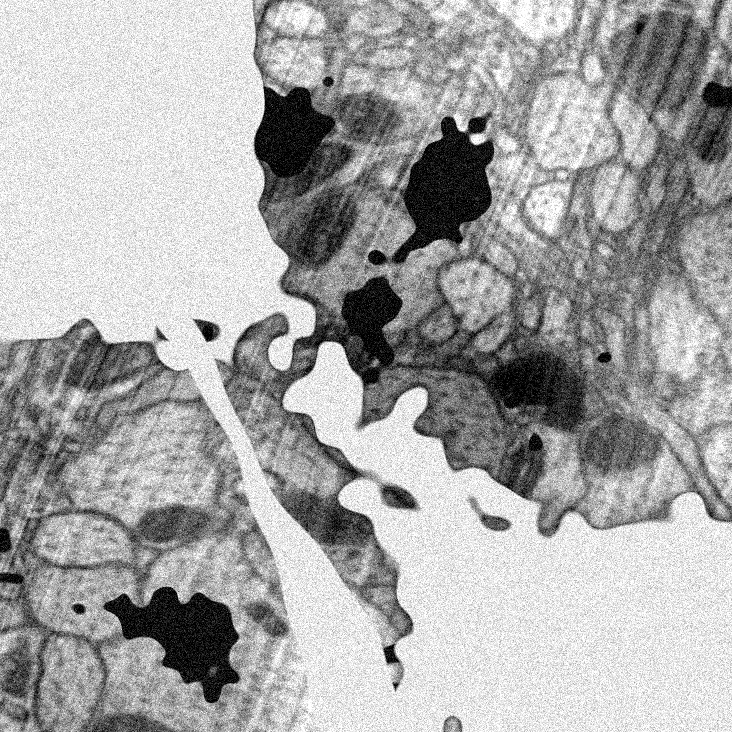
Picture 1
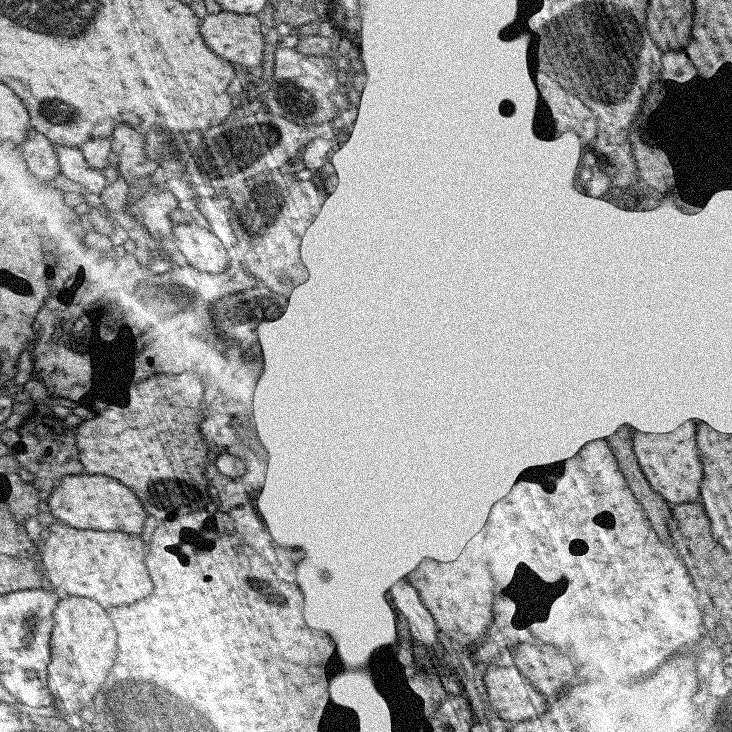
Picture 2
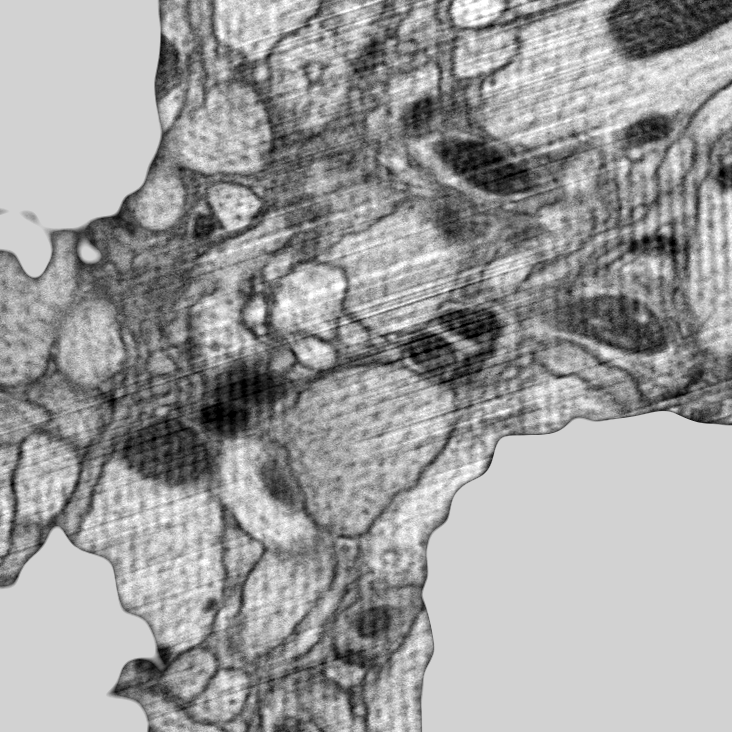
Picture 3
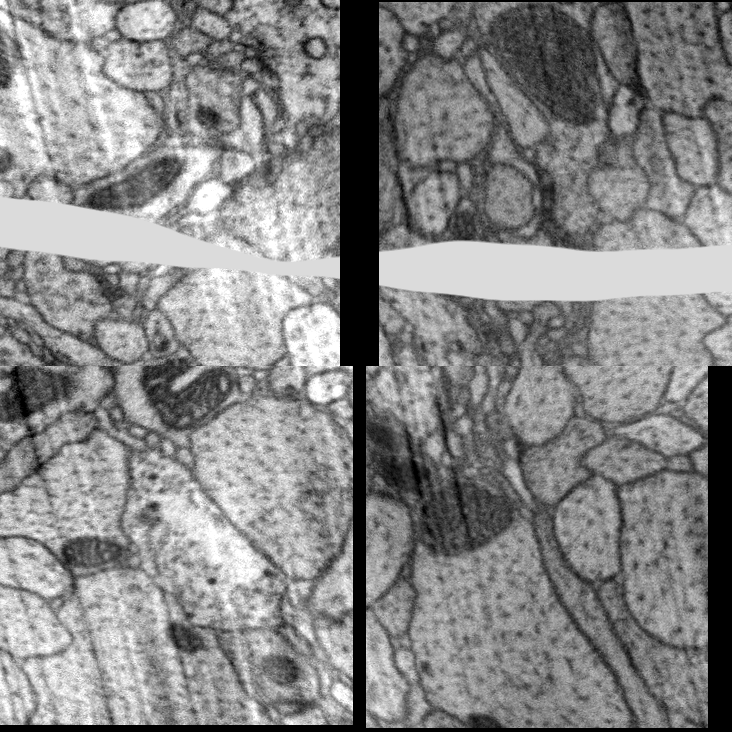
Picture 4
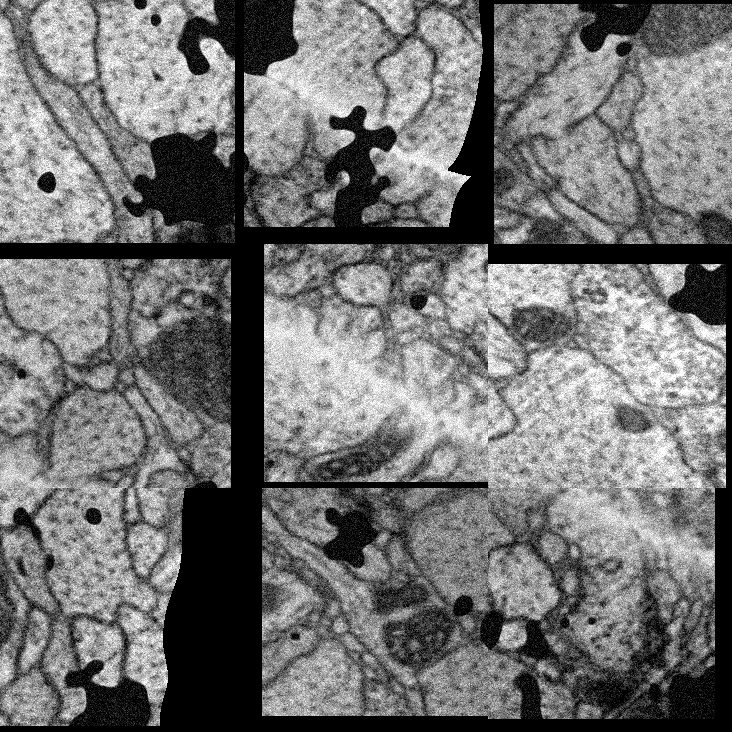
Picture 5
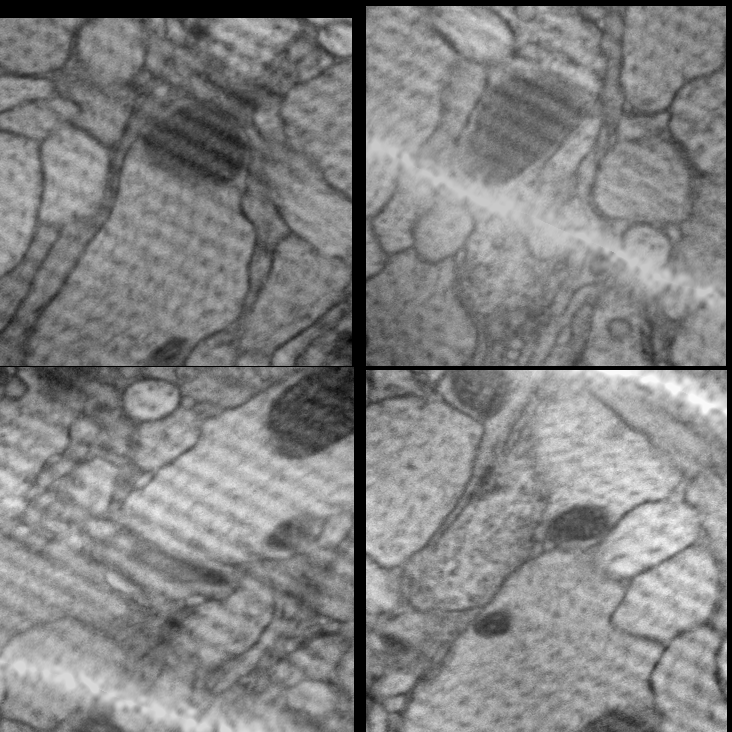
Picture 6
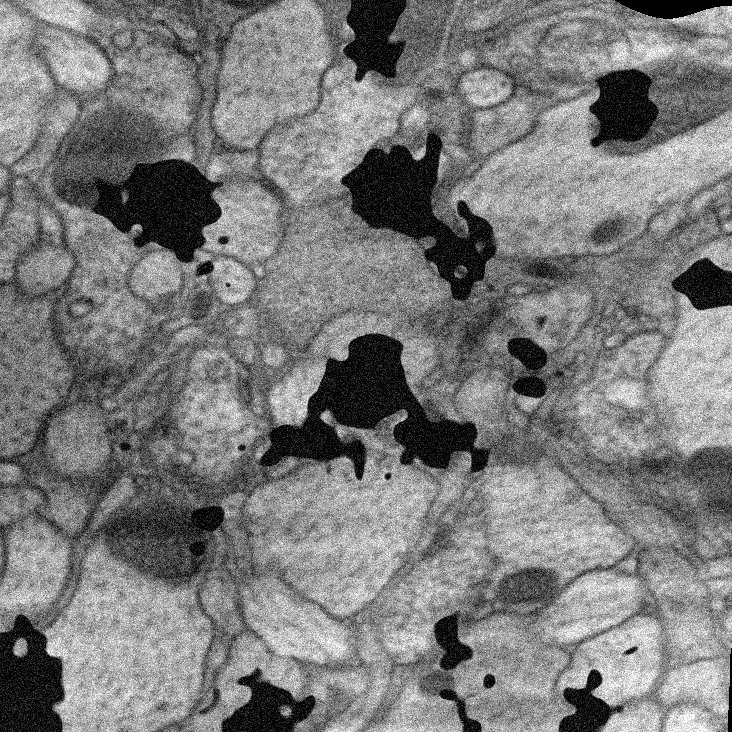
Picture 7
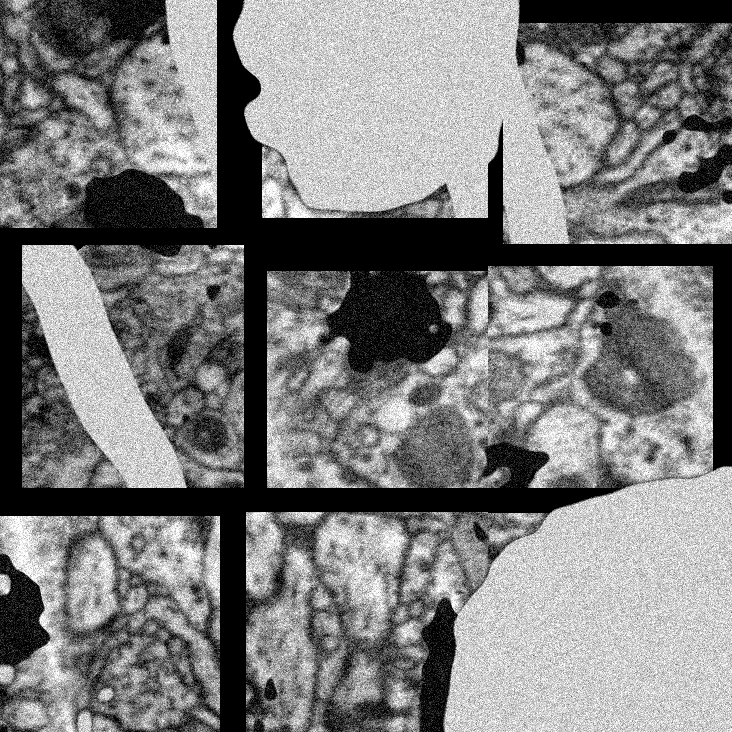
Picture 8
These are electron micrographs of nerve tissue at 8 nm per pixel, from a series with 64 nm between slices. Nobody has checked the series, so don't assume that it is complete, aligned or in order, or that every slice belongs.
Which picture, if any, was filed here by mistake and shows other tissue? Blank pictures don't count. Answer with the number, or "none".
8

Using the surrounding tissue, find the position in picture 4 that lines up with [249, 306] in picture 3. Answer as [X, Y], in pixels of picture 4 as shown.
[416, 359]

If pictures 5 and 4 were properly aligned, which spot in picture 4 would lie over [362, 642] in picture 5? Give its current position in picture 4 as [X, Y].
[136, 421]

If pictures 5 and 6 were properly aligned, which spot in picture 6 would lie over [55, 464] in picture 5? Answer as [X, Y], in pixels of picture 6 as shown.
[681, 204]

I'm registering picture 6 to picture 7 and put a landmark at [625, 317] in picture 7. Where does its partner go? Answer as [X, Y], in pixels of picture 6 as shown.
[305, 620]

